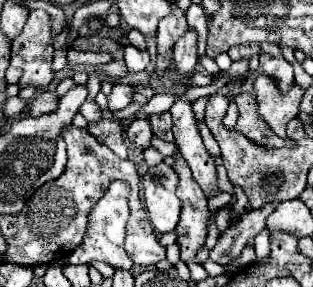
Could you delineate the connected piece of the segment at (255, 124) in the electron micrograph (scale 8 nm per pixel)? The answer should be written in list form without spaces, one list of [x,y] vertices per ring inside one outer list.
[[[242,91],[240,95],[234,97],[238,109],[240,109],[240,119],[236,123],[238,131],[244,131],[244,135],[248,135],[248,139],[252,139],[254,143],[260,145],[276,145],[276,147],[284,147],[286,139],[278,137],[268,123],[264,123],[264,119],[258,113],[258,101],[252,95],[252,91]]]

